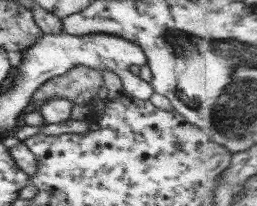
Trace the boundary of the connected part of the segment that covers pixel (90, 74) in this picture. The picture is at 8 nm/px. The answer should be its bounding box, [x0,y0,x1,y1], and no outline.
[32,65,104,109]

